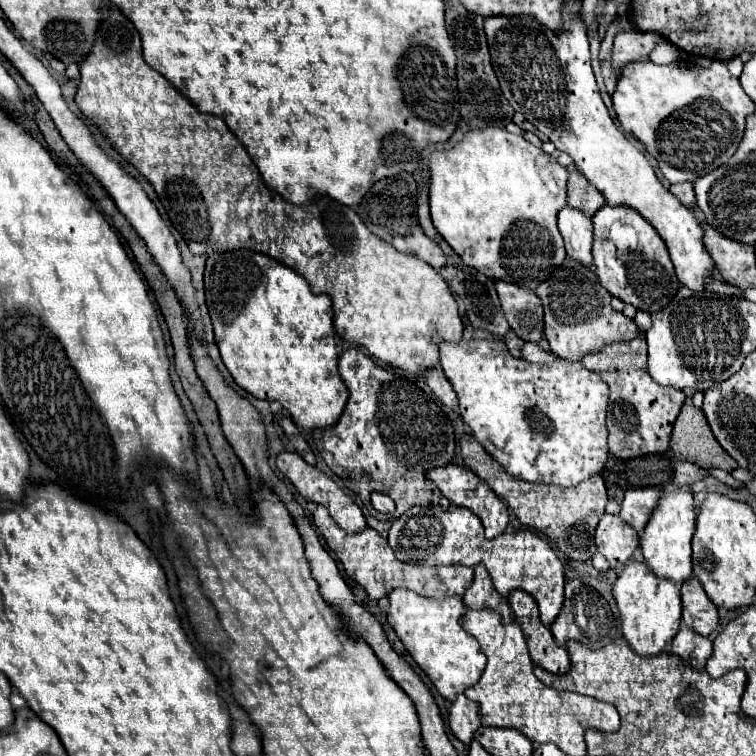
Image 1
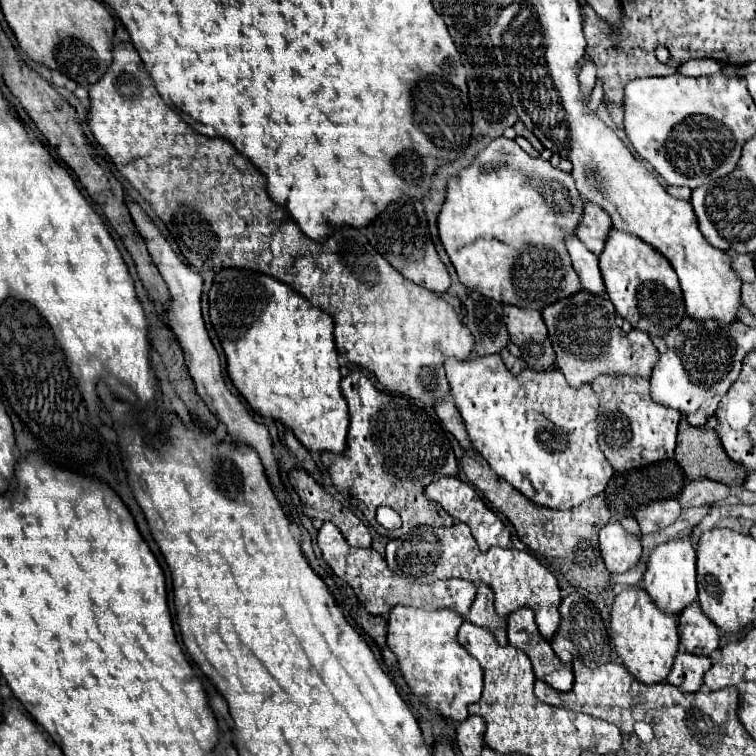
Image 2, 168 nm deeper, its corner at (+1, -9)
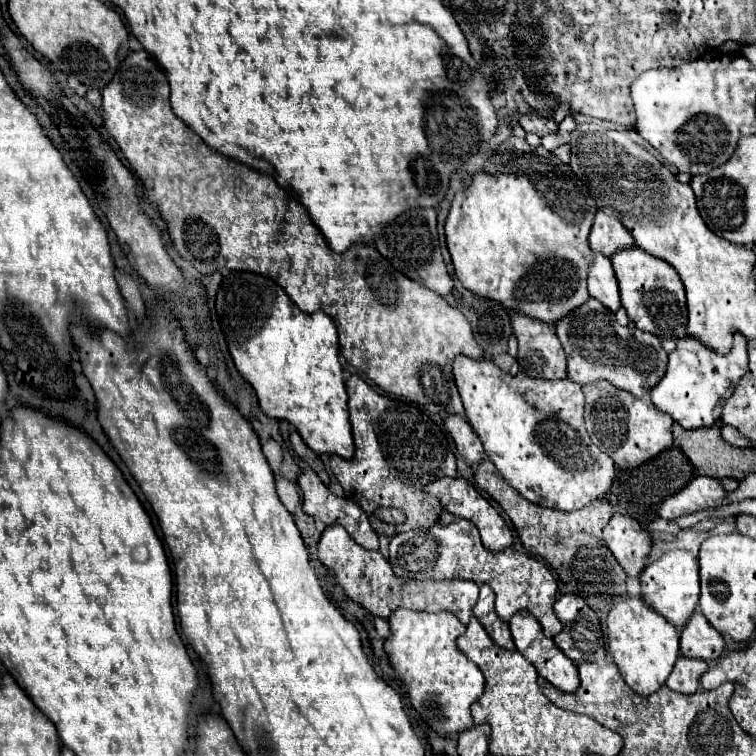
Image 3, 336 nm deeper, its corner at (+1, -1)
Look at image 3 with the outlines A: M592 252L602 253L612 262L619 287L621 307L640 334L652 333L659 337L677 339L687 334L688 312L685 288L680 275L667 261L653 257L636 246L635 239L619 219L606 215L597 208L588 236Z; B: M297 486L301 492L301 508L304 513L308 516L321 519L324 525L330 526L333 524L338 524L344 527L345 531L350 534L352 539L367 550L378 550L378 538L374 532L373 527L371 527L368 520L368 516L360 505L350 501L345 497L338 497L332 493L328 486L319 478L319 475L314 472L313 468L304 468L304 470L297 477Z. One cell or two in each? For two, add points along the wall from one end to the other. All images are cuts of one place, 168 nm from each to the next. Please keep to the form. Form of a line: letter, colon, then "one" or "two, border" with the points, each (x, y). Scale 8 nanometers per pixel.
A: two, border (635, 244), (621, 247), (609, 257)
B: one

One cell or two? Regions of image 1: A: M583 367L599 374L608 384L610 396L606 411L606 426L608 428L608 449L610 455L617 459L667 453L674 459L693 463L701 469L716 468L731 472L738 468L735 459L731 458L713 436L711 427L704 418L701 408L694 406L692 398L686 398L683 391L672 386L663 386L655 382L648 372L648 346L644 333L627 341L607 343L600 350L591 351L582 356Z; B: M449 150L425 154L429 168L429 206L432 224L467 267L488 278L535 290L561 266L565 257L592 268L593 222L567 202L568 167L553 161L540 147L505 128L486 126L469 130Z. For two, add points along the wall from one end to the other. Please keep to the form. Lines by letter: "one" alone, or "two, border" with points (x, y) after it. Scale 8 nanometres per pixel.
A: two, border (686, 398), (674, 419), (669, 436), (668, 451)
B: two, border (567, 202), (557, 212), (557, 229), (562, 238), (566, 256)

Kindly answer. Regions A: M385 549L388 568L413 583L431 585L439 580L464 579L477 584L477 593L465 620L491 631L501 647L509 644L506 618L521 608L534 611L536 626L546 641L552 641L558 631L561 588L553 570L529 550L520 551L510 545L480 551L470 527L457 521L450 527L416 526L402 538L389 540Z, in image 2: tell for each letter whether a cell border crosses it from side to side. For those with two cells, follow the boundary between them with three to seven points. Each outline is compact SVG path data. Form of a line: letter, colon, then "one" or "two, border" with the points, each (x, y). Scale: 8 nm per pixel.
A: two, border (477, 584), (481, 581), (491, 589), (494, 609), (505, 618)

